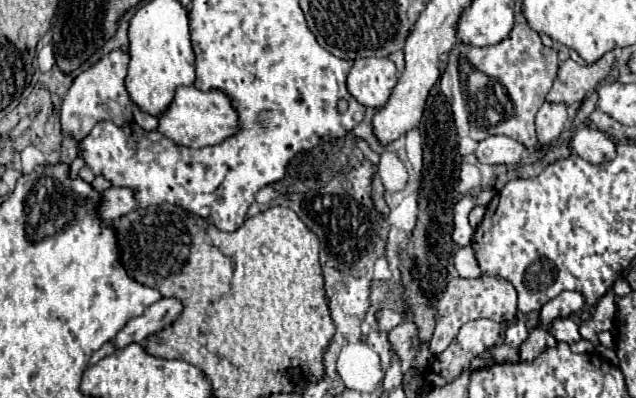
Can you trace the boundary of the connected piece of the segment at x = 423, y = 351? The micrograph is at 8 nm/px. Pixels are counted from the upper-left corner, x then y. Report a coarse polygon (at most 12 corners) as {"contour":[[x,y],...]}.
{"contour":[[398,324],[388,332],[402,372],[430,366],[428,344],[418,346],[416,326]]}

